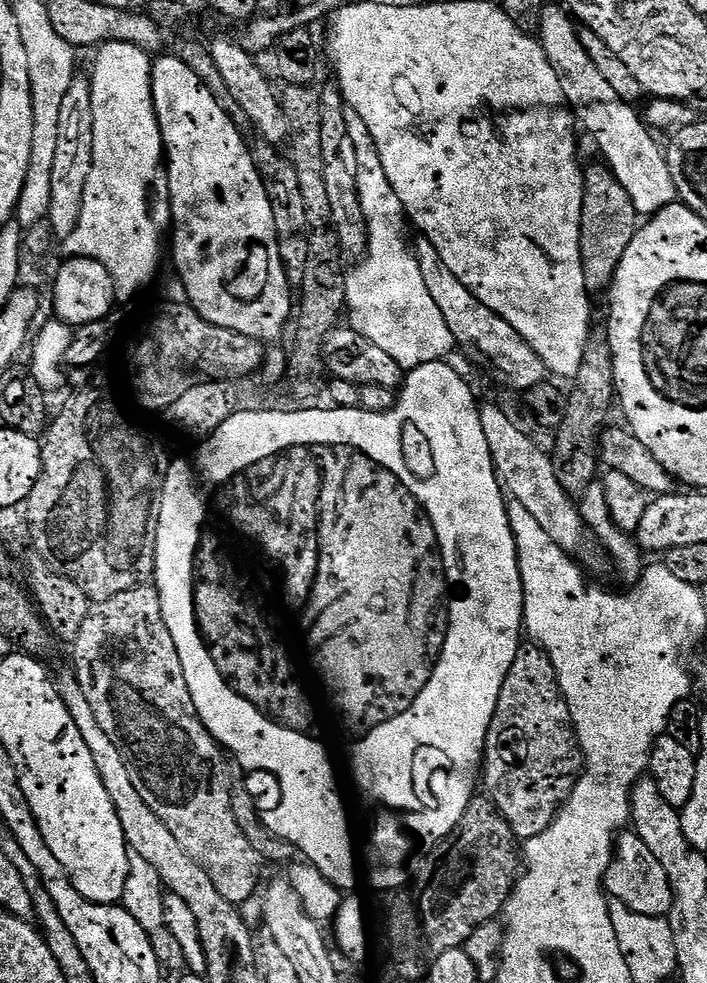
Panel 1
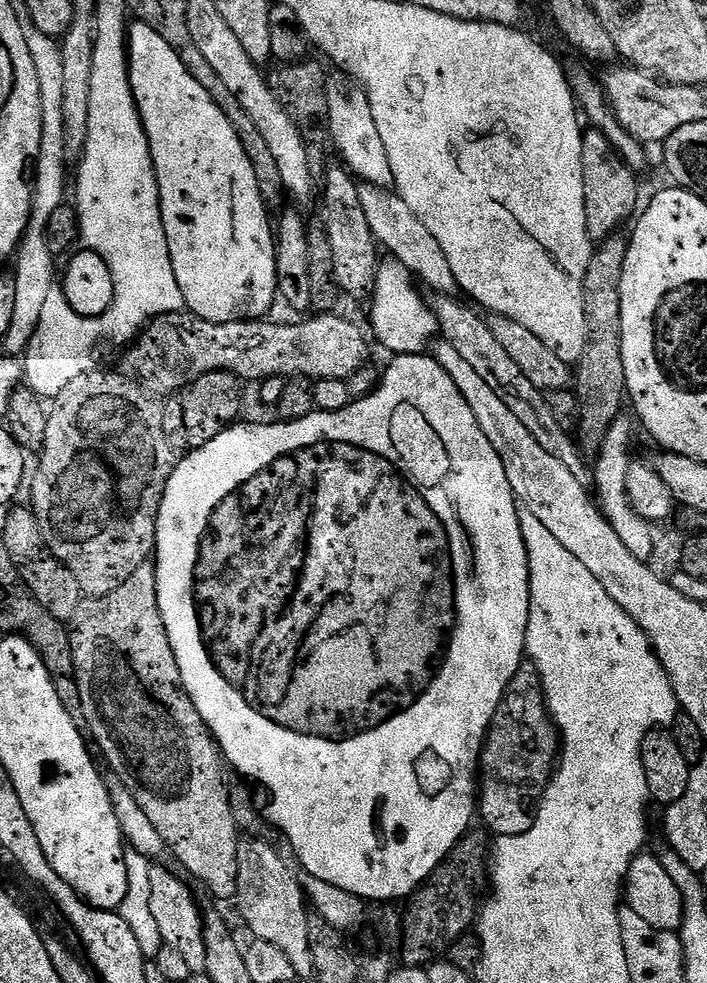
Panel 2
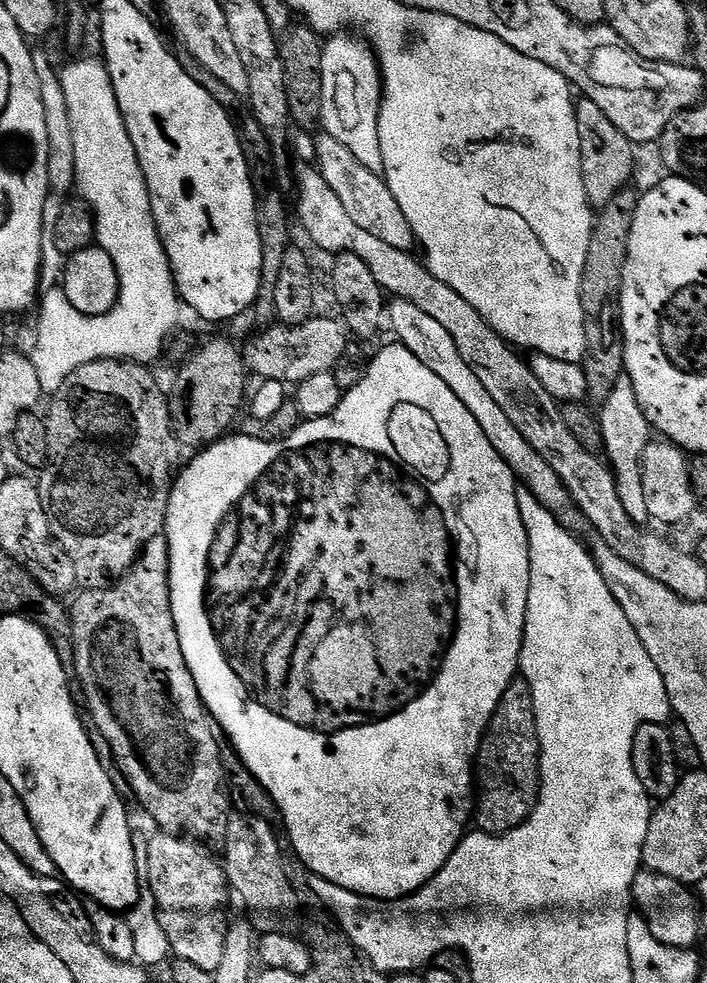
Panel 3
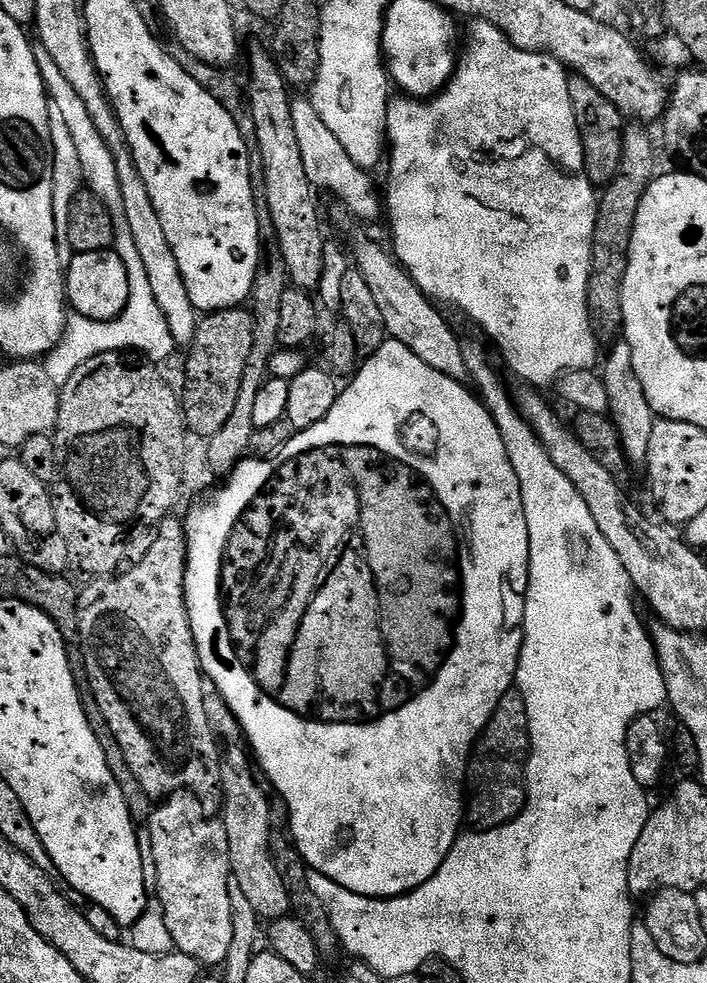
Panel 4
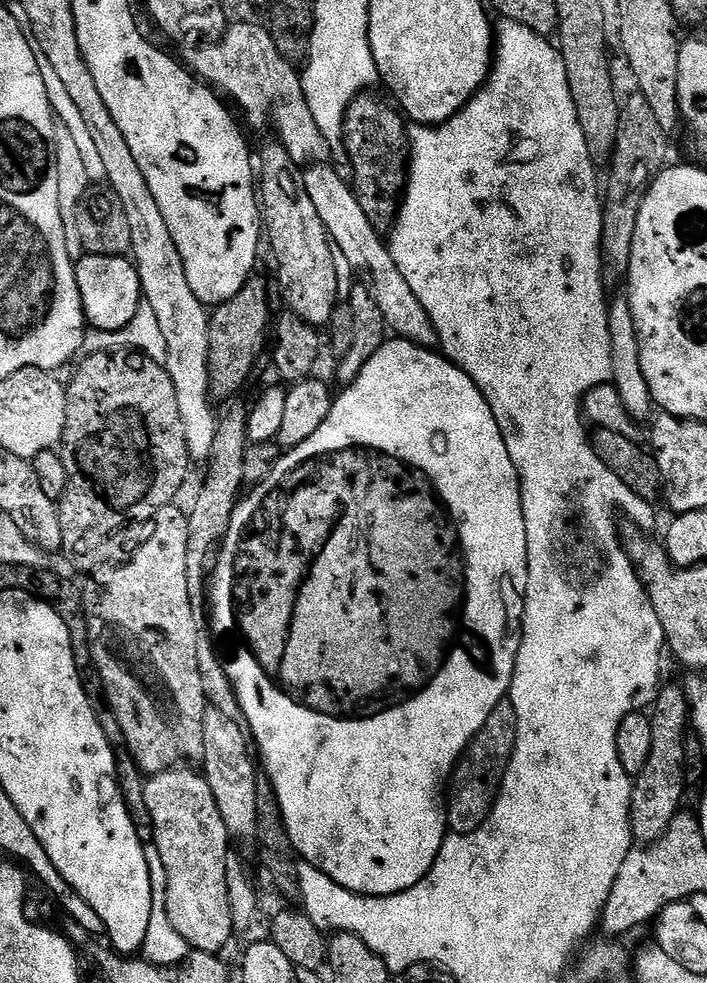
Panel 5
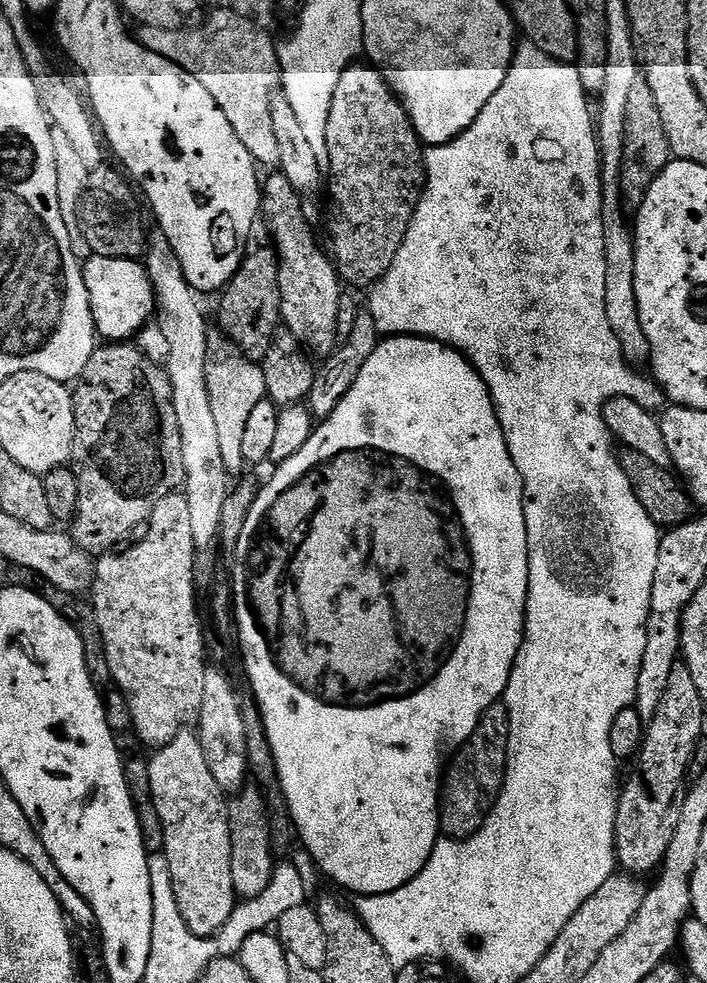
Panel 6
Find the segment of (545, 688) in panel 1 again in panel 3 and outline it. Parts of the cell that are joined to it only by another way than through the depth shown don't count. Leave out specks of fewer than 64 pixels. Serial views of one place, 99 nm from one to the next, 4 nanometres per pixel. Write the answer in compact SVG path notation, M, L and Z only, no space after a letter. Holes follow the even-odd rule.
M522 678L513 680L502 694L492 720L480 741L478 753L478 799L474 824L489 836L500 836L525 824L540 799L540 739L534 718L534 694Z

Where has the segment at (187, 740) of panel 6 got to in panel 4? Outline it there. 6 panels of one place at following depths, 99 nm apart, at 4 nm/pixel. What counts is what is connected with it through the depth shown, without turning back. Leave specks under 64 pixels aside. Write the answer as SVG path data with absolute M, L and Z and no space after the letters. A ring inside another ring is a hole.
M176 792L161 799L153 807L146 821L148 840L152 843L150 864L156 867L154 892L160 898L166 927L170 930L175 951L194 958L200 965L223 965L226 954L230 954L230 942L234 938L234 918L230 906L230 882L232 863L230 862L230 842L226 838L223 819L211 820L204 809L205 801L195 792Z

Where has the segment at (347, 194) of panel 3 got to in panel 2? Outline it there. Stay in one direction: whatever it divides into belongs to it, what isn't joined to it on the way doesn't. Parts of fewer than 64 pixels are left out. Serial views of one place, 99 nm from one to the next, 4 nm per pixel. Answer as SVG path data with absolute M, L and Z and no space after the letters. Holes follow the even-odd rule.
M361 183L358 190L358 199L362 202L362 211L366 214L366 222L370 224L372 237L376 240L377 245L391 259L397 260L406 270L414 274L415 279L421 285L426 284L433 288L433 293L441 296L456 296L458 289L454 270L450 270L450 261L446 258L442 246L438 246L438 238L422 226L418 214L402 202L402 198L396 195L395 191L379 188L377 184Z

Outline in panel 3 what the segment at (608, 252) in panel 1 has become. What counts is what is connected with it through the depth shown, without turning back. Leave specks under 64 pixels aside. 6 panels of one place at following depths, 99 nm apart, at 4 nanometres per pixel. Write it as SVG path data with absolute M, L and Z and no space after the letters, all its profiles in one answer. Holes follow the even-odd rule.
M576 100L578 142L582 150L582 182L586 186L586 198L593 209L599 210L614 199L623 188L633 183L632 171L636 168L636 152L632 140L606 118L606 113L595 102Z

